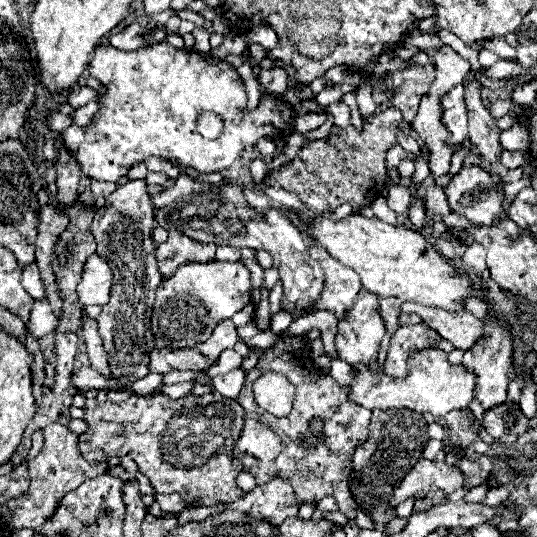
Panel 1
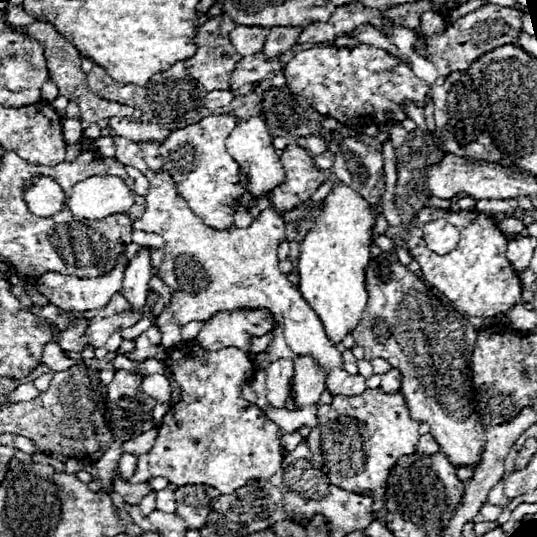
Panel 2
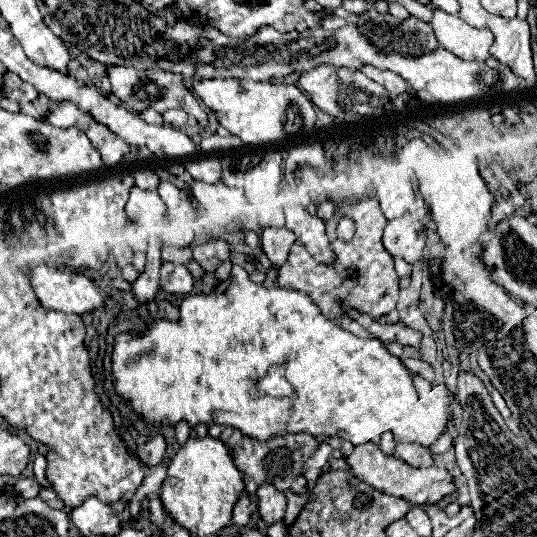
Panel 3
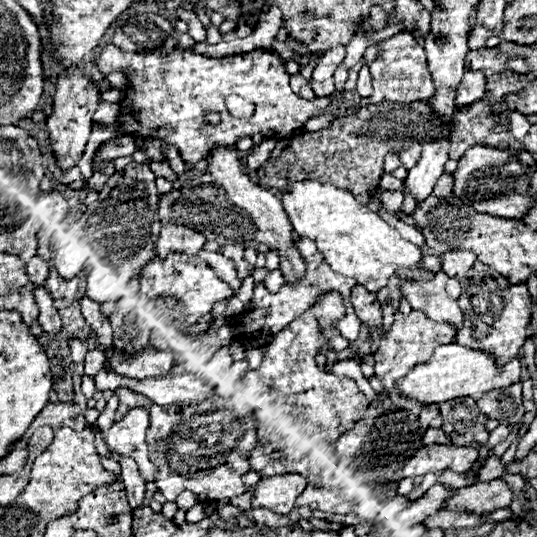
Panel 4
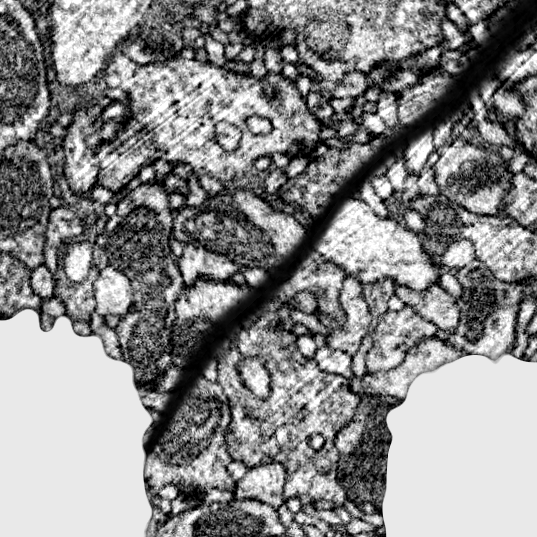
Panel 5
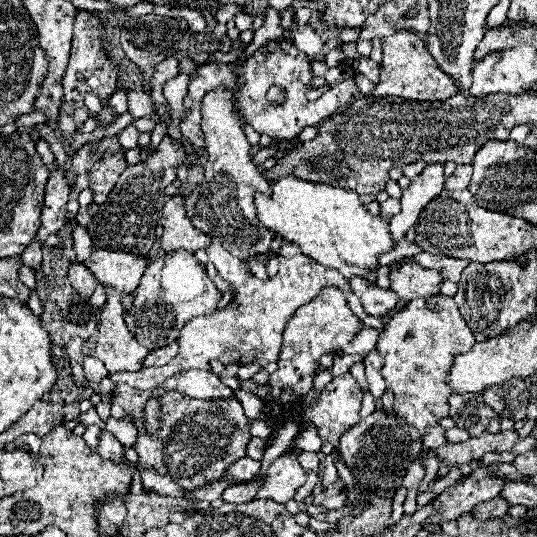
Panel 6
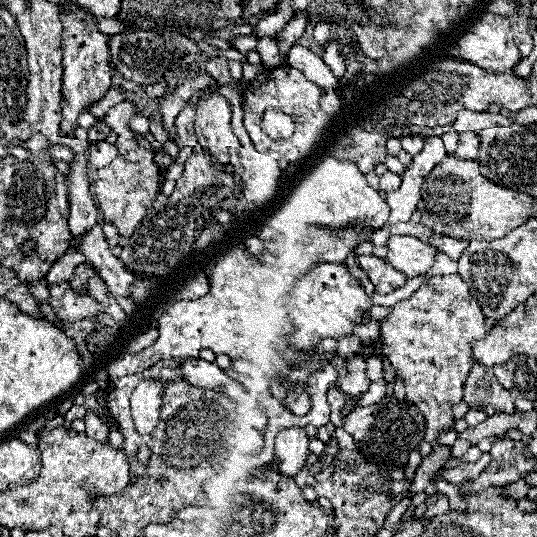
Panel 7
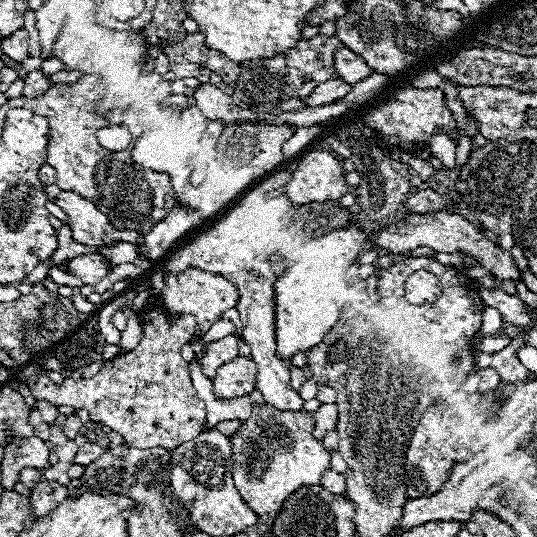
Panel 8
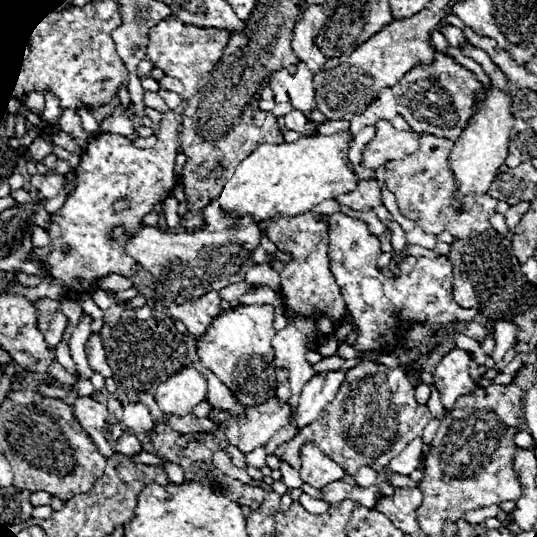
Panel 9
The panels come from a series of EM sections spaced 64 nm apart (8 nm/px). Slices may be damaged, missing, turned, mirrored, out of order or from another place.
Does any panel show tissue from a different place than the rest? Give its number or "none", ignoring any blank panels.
3

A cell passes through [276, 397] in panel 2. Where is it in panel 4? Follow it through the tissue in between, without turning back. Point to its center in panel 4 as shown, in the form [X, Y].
[366, 305]

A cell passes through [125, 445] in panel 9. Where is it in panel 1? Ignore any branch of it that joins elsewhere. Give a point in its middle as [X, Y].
[33, 285]

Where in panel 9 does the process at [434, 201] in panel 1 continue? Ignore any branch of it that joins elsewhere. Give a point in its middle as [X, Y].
[316, 59]

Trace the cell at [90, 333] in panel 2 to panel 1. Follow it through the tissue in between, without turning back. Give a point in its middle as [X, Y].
[273, 503]

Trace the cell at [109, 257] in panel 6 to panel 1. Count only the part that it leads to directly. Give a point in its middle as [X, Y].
[94, 290]

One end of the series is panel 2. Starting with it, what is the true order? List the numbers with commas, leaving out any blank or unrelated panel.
2, 8, 7, 6, 9, 4, 5, 1

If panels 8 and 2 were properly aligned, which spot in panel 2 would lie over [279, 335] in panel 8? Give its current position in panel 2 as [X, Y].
[324, 335]

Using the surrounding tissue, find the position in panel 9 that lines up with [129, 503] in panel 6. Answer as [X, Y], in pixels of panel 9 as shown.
[380, 510]

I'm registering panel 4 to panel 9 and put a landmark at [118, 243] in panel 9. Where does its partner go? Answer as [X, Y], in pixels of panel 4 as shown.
[206, 126]

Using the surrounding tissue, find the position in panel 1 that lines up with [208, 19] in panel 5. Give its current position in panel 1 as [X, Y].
[194, 7]

